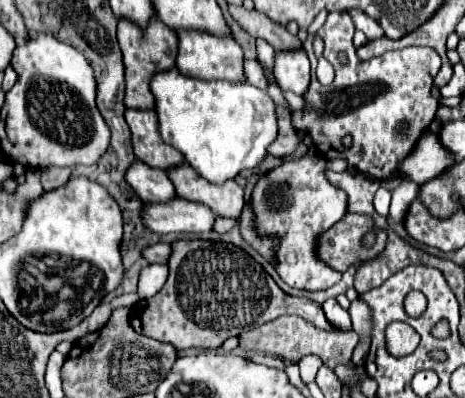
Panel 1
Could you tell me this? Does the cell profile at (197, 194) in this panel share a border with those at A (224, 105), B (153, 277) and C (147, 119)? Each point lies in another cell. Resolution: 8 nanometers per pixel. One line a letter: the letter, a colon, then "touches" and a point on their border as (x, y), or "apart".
A: touches (206, 178)
B: apart
C: touches (176, 166)

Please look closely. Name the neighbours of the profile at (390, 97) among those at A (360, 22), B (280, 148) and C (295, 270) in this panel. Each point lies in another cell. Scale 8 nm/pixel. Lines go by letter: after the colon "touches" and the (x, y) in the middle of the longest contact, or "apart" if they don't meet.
A: touches (352, 20)
B: touches (293, 124)
C: touches (320, 152)

